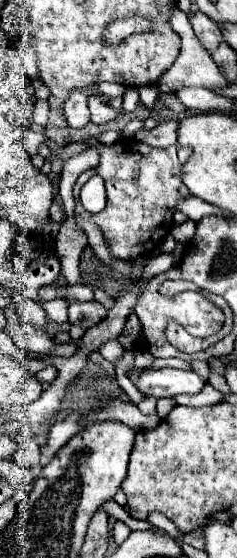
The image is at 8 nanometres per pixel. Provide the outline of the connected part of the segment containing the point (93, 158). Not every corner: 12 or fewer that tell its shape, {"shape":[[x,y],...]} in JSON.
{"shape":[[89,148],[69,158],[61,168],[59,196],[67,216],[75,210],[77,176],[99,164]]}

